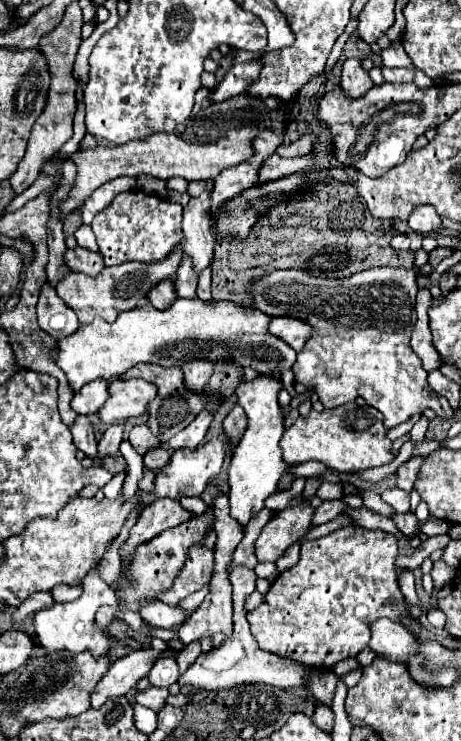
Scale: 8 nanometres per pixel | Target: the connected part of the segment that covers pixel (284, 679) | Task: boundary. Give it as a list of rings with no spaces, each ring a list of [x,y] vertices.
[[[237,565],[231,569],[229,575],[231,583],[233,583],[233,633],[231,637],[227,637],[219,647],[209,651],[207,655],[199,655],[199,659],[187,669],[187,673],[183,673],[179,677],[179,685],[195,685],[195,687],[203,687],[203,689],[229,689],[237,683],[267,683],[273,687],[281,687],[281,689],[289,689],[289,687],[305,687],[309,683],[311,671],[331,671],[337,677],[347,675],[349,671],[357,669],[359,663],[357,659],[345,659],[339,661],[335,667],[311,667],[293,659],[283,659],[279,655],[271,655],[263,649],[259,649],[259,645],[255,643],[251,631],[249,631],[249,623],[245,619],[245,599],[247,595],[251,595],[255,591],[255,573],[249,567]]]

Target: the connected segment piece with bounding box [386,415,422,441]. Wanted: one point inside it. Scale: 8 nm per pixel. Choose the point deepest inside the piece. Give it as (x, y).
(400, 430)

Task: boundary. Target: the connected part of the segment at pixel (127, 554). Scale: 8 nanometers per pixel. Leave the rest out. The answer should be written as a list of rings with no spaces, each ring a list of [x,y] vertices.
[[[155,499],[155,503],[147,505],[143,509],[137,525],[131,529],[129,539],[123,543],[123,547],[119,551],[121,563],[123,563],[123,569],[121,569],[123,577],[129,577],[129,565],[133,561],[133,553],[135,553],[137,545],[151,541],[161,531],[171,529],[179,523],[185,523],[191,517],[193,517],[193,513],[185,511],[181,507],[181,503],[175,499]]]

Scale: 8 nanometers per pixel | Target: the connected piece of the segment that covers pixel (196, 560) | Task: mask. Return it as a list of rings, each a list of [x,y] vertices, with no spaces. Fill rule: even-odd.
[[[201,541],[195,543],[195,547],[191,547],[191,551],[187,553],[187,563],[183,565],[183,571],[177,575],[175,583],[167,589],[167,593],[157,595],[157,601],[177,605],[181,599],[207,585],[213,570],[214,552],[207,549]]]

